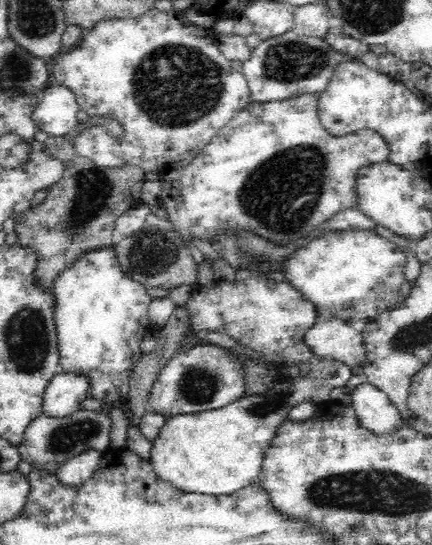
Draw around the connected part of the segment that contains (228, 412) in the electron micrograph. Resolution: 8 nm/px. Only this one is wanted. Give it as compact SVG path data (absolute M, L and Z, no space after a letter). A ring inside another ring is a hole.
M319 356L306 373L298 371L296 375L281 375L274 378L272 385L264 393L244 395L226 407L169 415L151 439L149 463L158 479L167 481L182 491L192 493L228 495L230 492L258 482L267 455L266 451L272 447L272 439L276 437L280 426L290 417L290 411L304 402L310 402L316 407L322 403L329 403L332 391L344 388L352 375L354 375L354 367L351 364L334 357Z

